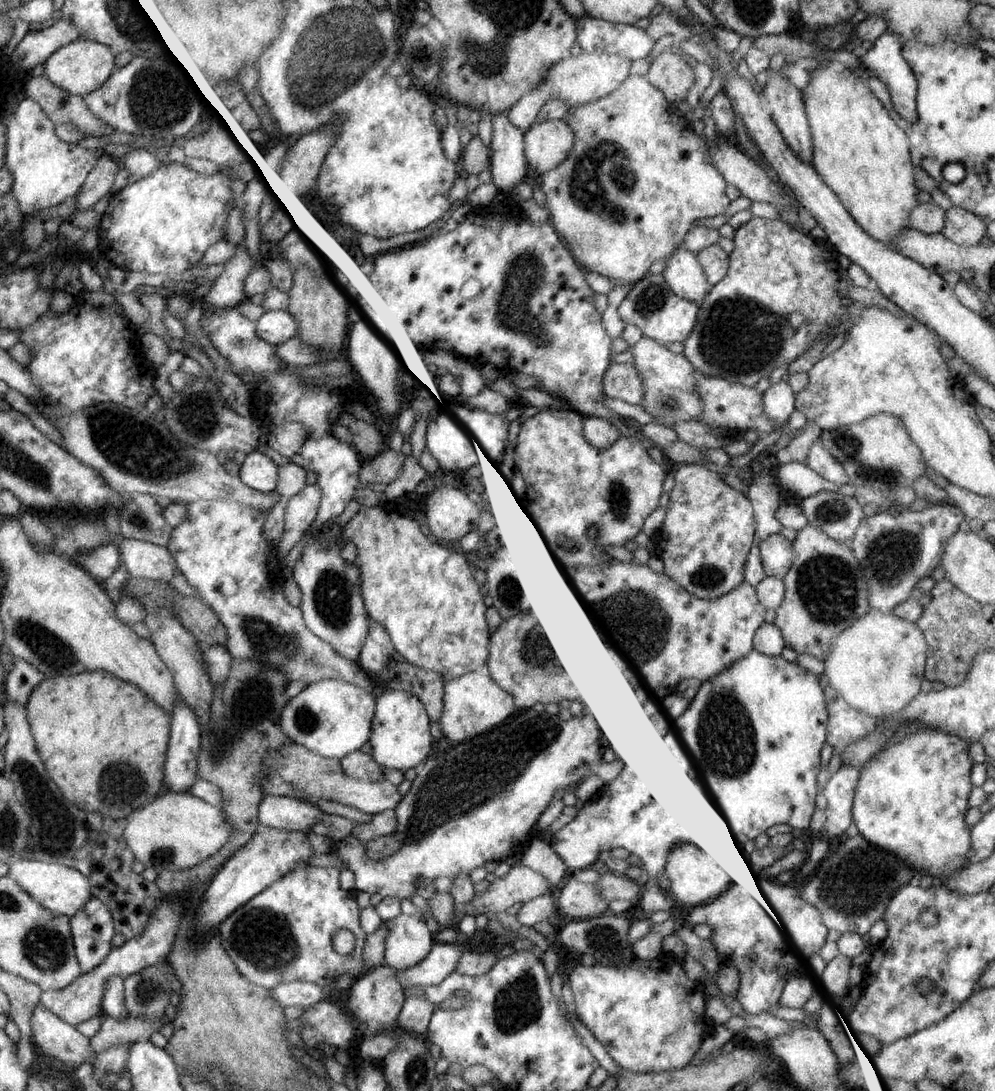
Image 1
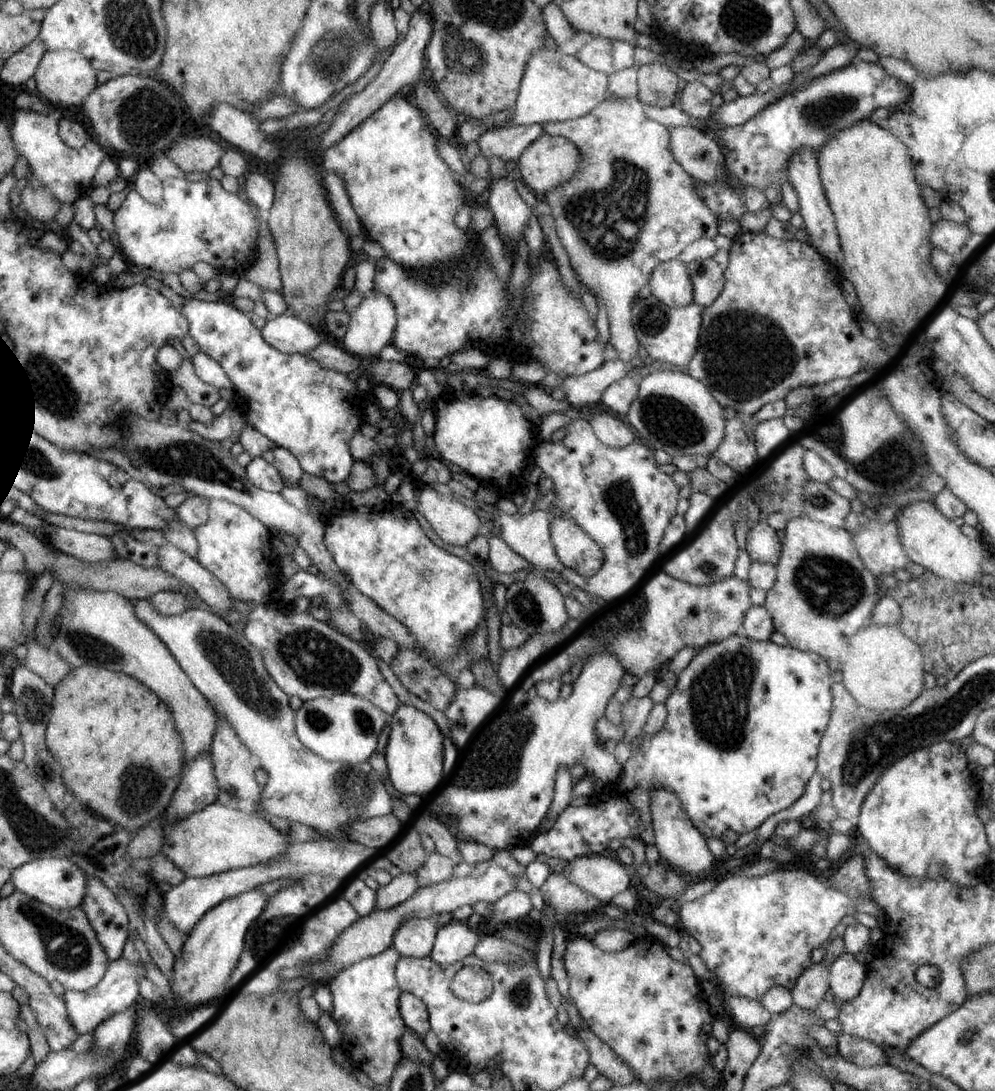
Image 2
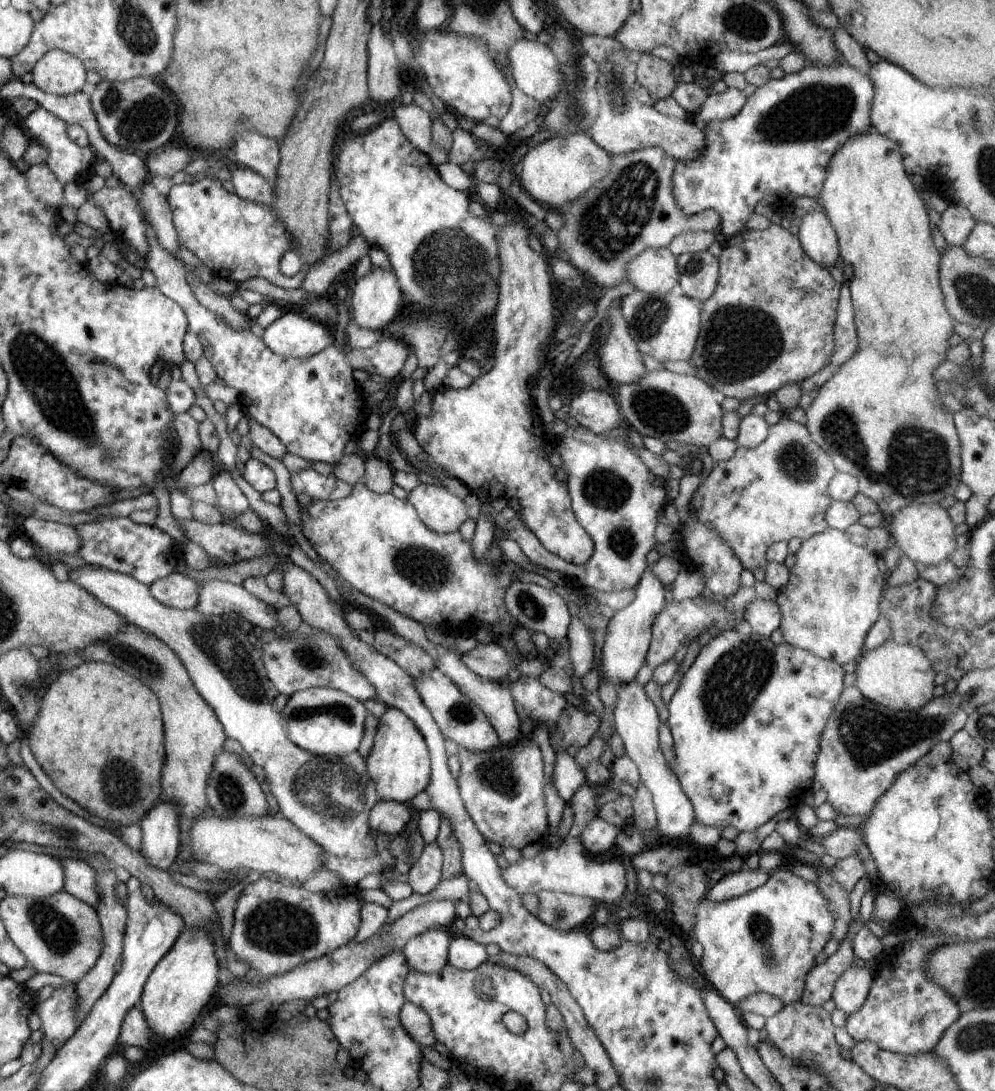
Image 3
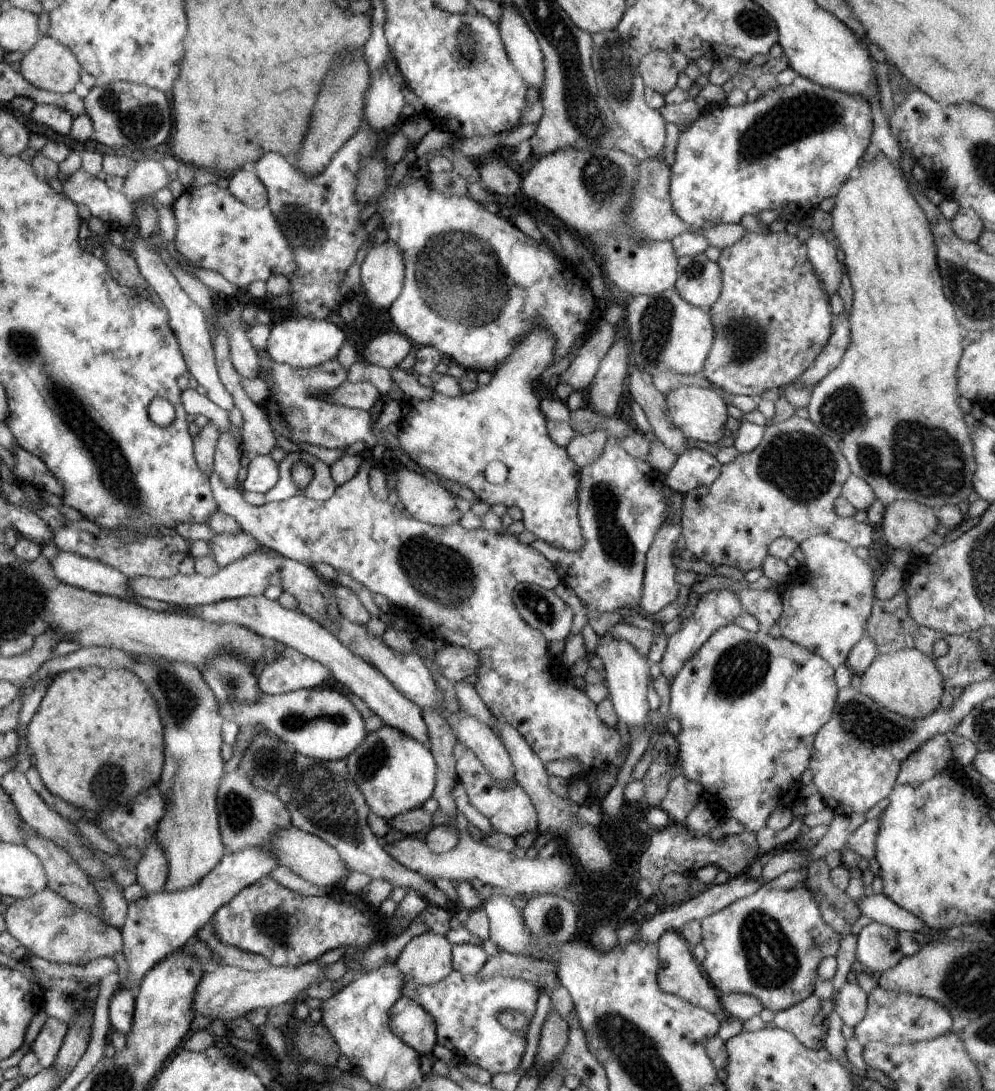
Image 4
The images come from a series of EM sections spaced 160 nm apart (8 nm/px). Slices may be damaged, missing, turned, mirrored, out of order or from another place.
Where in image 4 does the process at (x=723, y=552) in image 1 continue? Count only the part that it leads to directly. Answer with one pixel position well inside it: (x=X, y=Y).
(x=767, y=606)

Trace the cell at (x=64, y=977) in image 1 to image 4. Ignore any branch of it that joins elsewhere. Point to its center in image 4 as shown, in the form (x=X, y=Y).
(x=51, y=927)

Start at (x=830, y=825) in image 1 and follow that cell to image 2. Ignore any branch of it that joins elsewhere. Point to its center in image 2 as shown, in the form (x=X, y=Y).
(x=860, y=743)

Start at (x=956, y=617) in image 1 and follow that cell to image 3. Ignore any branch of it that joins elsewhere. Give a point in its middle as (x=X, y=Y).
(x=954, y=654)

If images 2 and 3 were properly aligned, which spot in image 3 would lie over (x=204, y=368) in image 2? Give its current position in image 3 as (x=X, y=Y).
(x=201, y=365)

